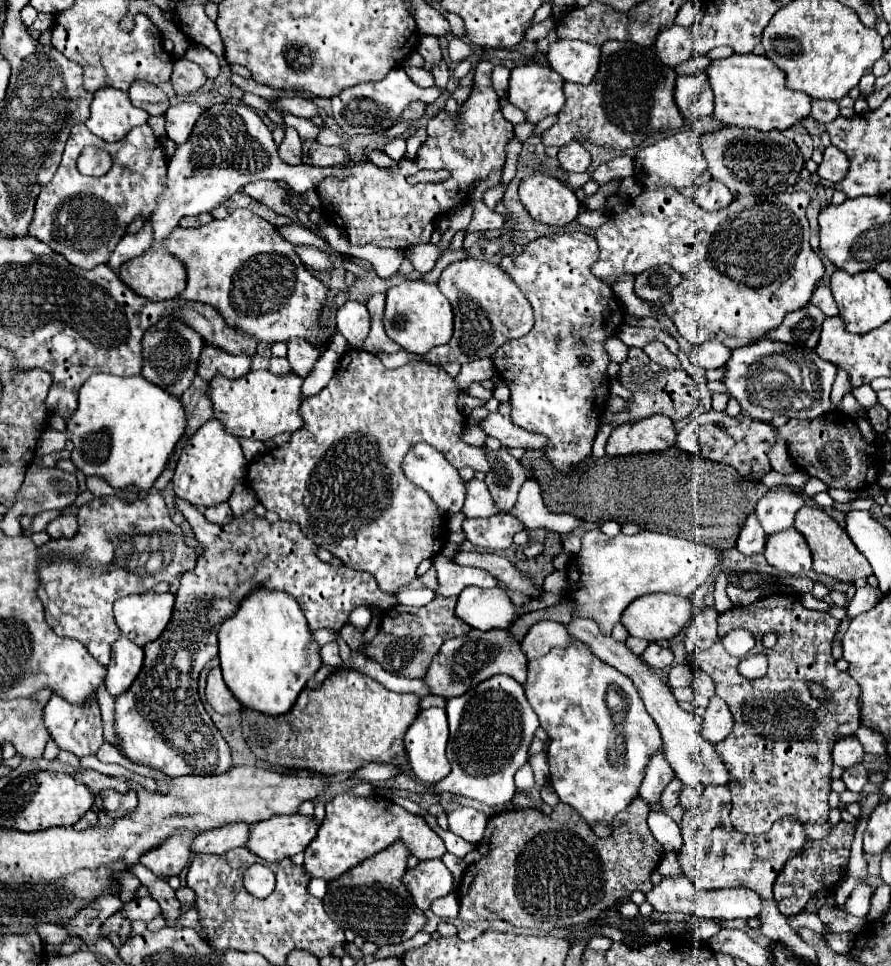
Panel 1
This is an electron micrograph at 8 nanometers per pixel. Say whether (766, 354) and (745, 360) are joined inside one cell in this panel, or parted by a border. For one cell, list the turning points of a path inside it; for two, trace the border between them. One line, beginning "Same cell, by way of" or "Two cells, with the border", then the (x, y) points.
Same cell, by way of (755, 349)

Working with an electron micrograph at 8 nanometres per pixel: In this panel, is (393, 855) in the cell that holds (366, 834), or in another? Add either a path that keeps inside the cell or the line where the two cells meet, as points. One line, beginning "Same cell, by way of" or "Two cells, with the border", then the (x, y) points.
Two cells, with the border (349, 871), (349, 869), (356, 867), (375, 853), (383, 851), (383, 849), (392, 845), (395, 841), (401, 840), (412, 854)

